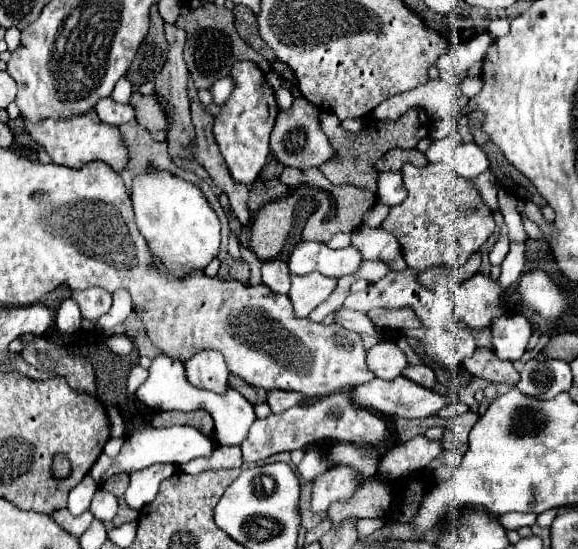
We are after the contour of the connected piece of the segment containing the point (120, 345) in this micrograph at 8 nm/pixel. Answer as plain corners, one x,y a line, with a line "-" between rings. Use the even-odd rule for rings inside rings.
110,336
110,338
106,338
106,346
108,346
112,352
120,354
120,356
128,354
130,350
134,350
132,340
126,338
126,336

